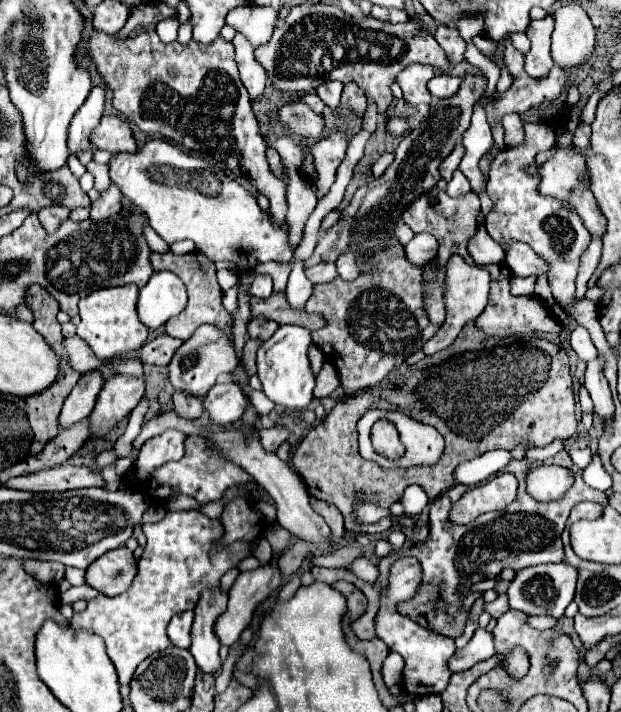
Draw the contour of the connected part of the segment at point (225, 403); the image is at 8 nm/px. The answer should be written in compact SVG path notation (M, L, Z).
M227 382L215 384L203 398L203 404L213 424L227 426L241 420L249 406L249 400L243 396L243 390L235 382Z

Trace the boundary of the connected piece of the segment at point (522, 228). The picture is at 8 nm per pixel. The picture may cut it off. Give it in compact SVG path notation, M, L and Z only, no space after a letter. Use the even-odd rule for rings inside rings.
M527 130L523 144L499 152L497 158L491 162L487 194L495 202L495 208L485 218L485 228L499 244L505 244L507 240L529 244L549 264L549 284L553 290L553 298L557 300L557 304L565 304L575 298L579 260L591 242L591 234L569 204L539 196L539 178L533 166L533 132L539 130Z

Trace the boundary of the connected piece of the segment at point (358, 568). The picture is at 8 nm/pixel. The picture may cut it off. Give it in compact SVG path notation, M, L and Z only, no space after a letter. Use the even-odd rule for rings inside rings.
M357 558L351 566L349 566L349 570L351 572L355 572L359 578L363 578L363 580L369 580L369 582L373 582L375 578L377 578L377 566L371 562L371 560L367 560L367 558Z

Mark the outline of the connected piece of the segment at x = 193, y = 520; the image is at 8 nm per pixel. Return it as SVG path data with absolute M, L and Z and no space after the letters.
M169 510L163 520L143 524L143 532L147 536L147 546L137 562L137 576L131 588L113 598L97 594L87 602L83 612L75 612L71 618L73 628L89 628L105 640L107 656L117 670L121 686L131 684L135 668L147 656L161 652L171 644L165 630L171 616L193 610L203 588L217 586L219 578L229 568L235 568L239 560L251 554L251 544L231 544L227 548L215 546L223 532L221 522L207 518L201 510Z

